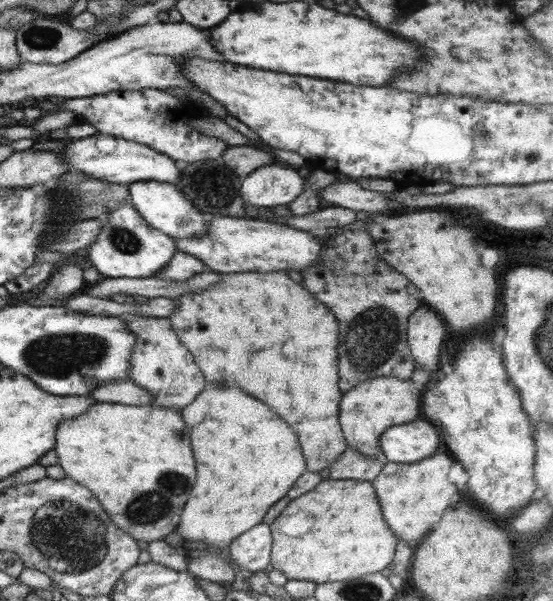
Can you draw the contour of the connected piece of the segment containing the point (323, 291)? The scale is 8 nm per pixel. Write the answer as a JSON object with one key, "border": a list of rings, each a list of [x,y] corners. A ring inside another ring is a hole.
{"border":[[[363,228],[328,235],[320,268],[303,271],[303,287],[334,313],[339,326],[338,387],[344,394],[359,382],[387,376],[409,380],[415,369],[408,346],[408,319],[421,305],[420,291],[400,271],[375,259],[374,239]]]}

